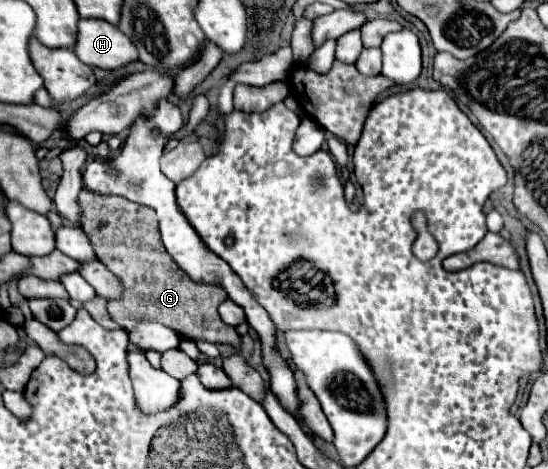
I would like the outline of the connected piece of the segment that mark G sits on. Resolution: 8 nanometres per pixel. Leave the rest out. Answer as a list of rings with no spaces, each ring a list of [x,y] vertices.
[[[82,188],[78,194],[78,204],[82,208],[82,230],[90,238],[98,260],[106,264],[124,286],[120,300],[108,302],[108,314],[114,322],[124,330],[130,330],[140,320],[154,320],[184,338],[200,338],[212,344],[224,342],[234,348],[240,346],[236,330],[222,324],[218,316],[218,306],[228,298],[228,294],[216,284],[194,284],[194,280],[178,268],[160,240],[156,212],[152,208],[118,196],[102,196],[88,188]]]

